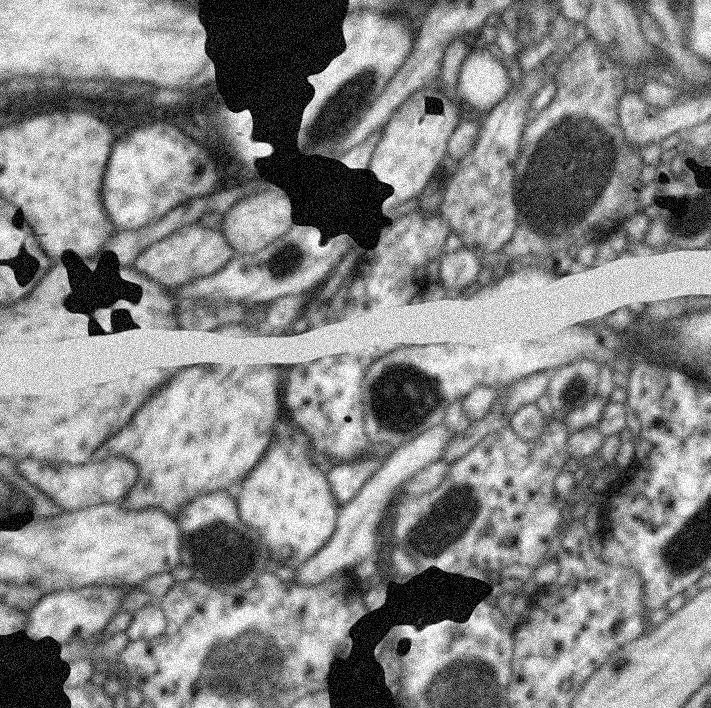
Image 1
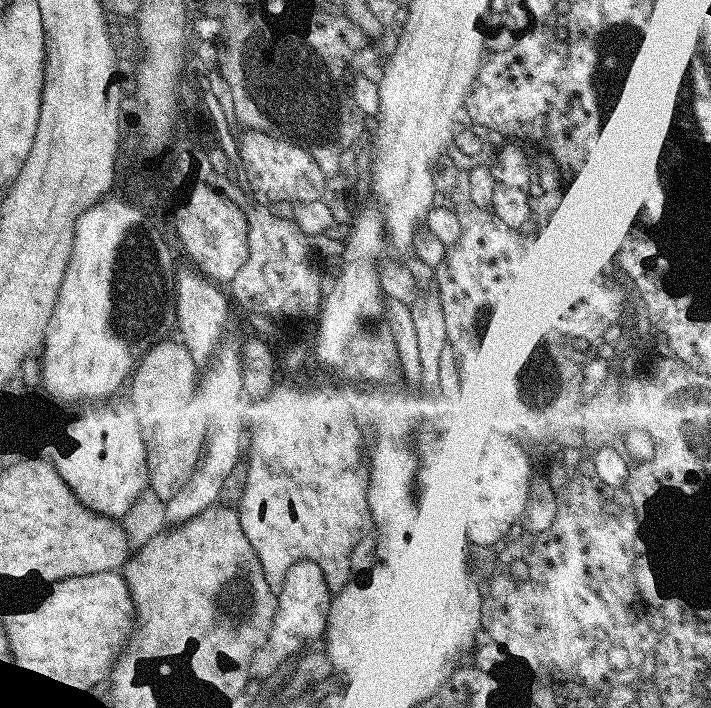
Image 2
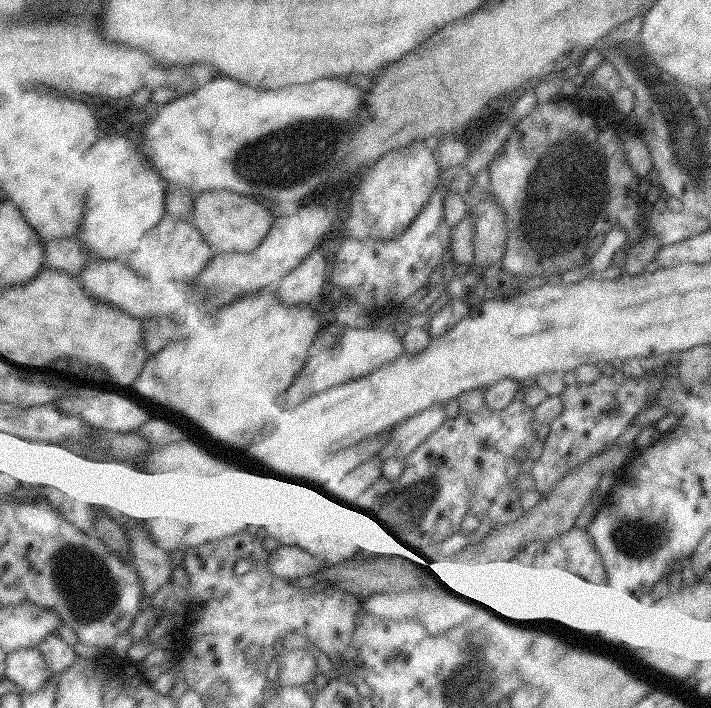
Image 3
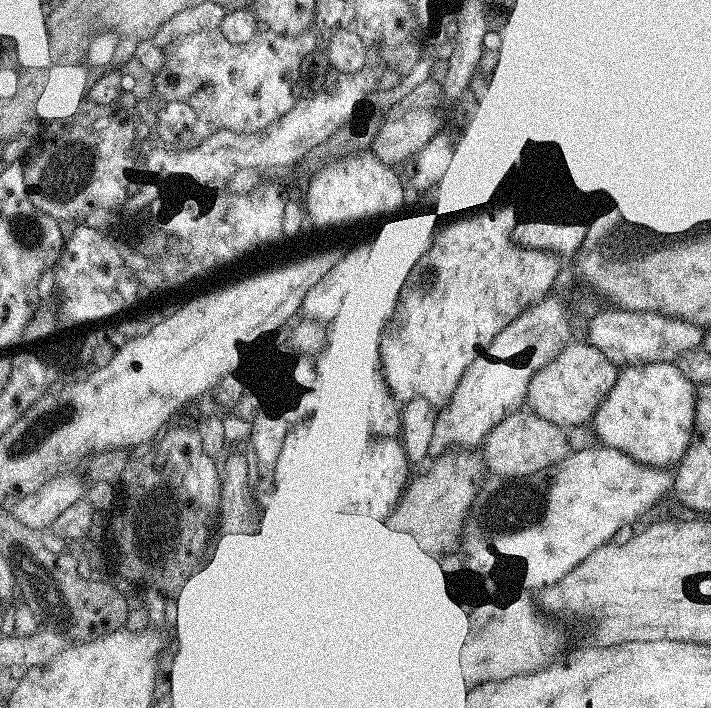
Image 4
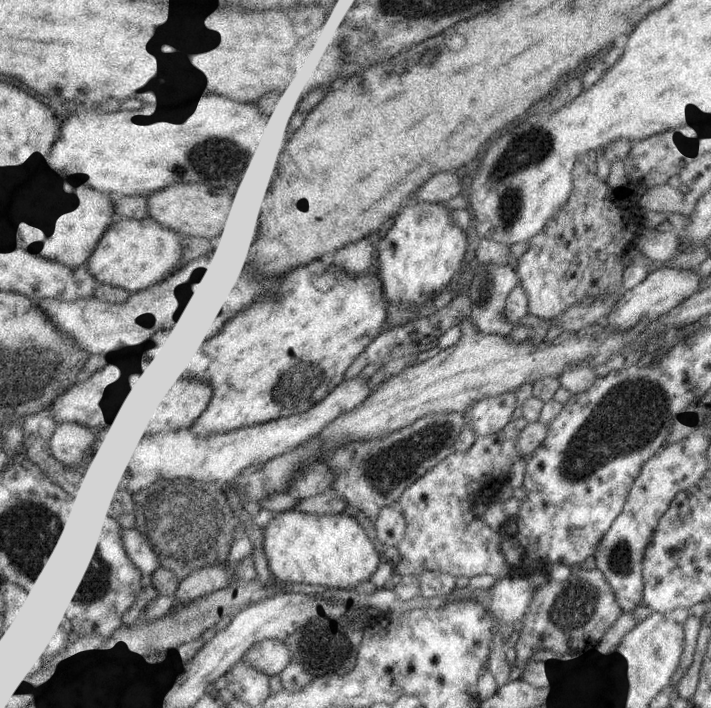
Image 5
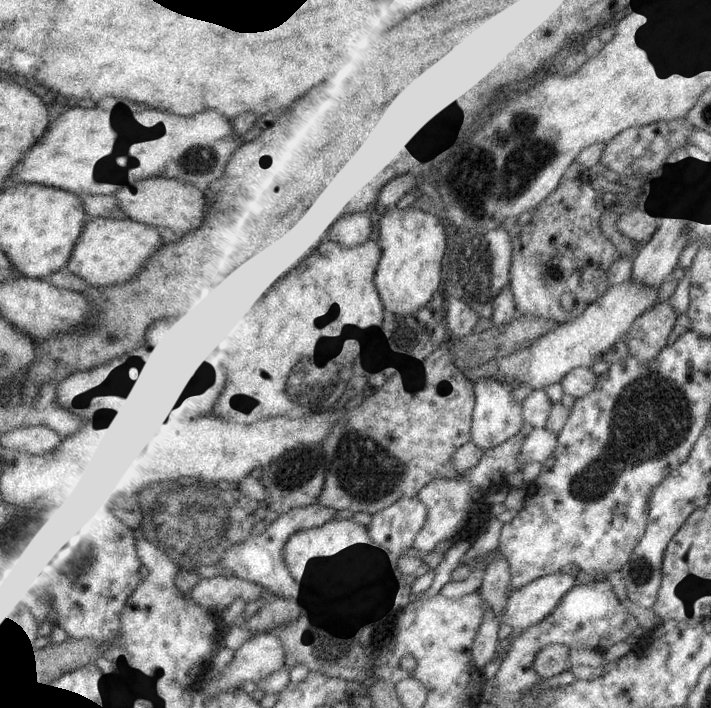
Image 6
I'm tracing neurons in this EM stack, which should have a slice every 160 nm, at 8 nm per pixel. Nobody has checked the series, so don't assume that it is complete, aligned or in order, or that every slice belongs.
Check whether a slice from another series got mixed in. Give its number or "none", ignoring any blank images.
none

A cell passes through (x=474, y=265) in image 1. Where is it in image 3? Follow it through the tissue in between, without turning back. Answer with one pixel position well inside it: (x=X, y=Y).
(x=460, y=245)

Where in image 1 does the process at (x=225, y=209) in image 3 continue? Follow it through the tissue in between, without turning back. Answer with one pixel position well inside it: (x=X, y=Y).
(x=252, y=225)

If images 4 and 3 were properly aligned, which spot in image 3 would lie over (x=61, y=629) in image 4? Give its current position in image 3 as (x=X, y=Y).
(x=692, y=117)

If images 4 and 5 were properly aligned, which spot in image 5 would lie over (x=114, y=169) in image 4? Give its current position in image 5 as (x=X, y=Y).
(x=536, y=602)

